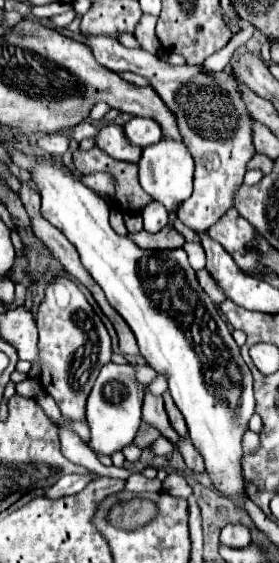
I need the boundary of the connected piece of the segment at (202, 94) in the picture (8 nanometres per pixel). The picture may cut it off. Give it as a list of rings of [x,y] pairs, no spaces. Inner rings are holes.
[[[88,37],[88,47],[92,49],[100,65],[120,73],[132,71],[150,81],[154,91],[166,103],[166,107],[176,117],[184,145],[188,145],[194,157],[194,193],[178,211],[178,217],[194,231],[208,229],[214,225],[228,209],[234,207],[234,195],[242,185],[246,163],[254,157],[256,149],[252,145],[252,115],[248,113],[240,91],[238,79],[226,71],[208,73],[202,67],[172,67],[158,55],[142,49],[126,49],[114,37]]]

